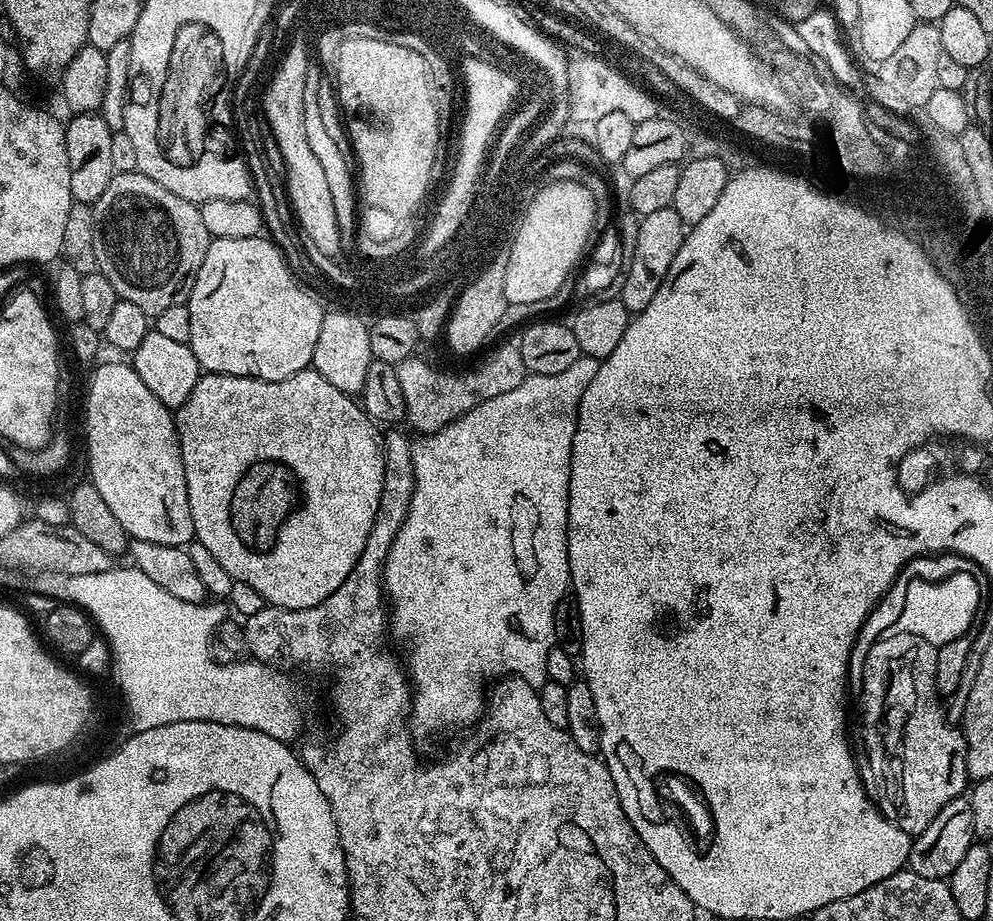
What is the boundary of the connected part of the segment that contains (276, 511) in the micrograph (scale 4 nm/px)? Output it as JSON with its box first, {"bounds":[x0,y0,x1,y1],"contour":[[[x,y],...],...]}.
{"bounds":[174,366,384,610],"contour":[[[311,366],[281,380],[259,380],[253,376],[204,372],[194,390],[190,390],[190,396],[182,402],[180,408],[175,409],[174,419],[176,439],[180,441],[180,457],[186,474],[186,494],[190,498],[194,539],[202,542],[202,546],[206,546],[206,550],[210,550],[210,554],[218,558],[218,563],[226,569],[226,574],[232,576],[233,581],[244,582],[256,590],[264,599],[265,605],[306,610],[326,602],[326,598],[330,598],[330,594],[334,594],[334,590],[338,590],[338,586],[342,586],[342,582],[350,578],[350,570],[354,570],[366,546],[366,538],[370,538],[375,515],[378,514],[383,490],[384,445],[381,433],[376,433],[377,421],[349,393],[338,390],[338,386],[330,386],[330,382],[326,382],[326,378],[322,378],[322,374],[318,374]]]}

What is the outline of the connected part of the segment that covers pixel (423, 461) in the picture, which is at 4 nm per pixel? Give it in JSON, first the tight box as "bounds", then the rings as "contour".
{"bounds":[382,355,600,732],"contour":[[[581,355],[562,374],[527,375],[514,390],[498,394],[474,410],[452,420],[442,430],[429,432],[411,441],[413,460],[413,494],[408,513],[388,548],[382,569],[382,588],[390,605],[390,628],[398,639],[408,647],[406,676],[410,681],[410,724],[420,732],[440,732],[443,728],[460,728],[463,724],[475,725],[486,708],[486,688],[484,683],[499,681],[501,678],[524,680],[530,687],[539,689],[548,679],[546,658],[556,643],[554,638],[554,610],[558,602],[569,595],[572,571],[568,561],[568,487],[570,486],[570,462],[572,443],[578,418],[578,406],[586,386],[590,386],[594,374],[598,374],[600,361]]]}

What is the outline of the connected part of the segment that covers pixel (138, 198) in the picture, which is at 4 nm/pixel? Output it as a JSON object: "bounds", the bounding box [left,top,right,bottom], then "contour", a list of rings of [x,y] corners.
{"bounds":[92,172,214,318],"contour":[[[118,172],[110,178],[110,186],[102,190],[102,198],[96,200],[92,217],[96,267],[110,278],[110,286],[114,286],[119,299],[134,302],[150,318],[162,314],[169,306],[187,304],[202,258],[206,258],[206,250],[214,239],[206,230],[197,205],[178,198],[178,194],[170,194],[166,186],[158,186],[145,172]]]}

